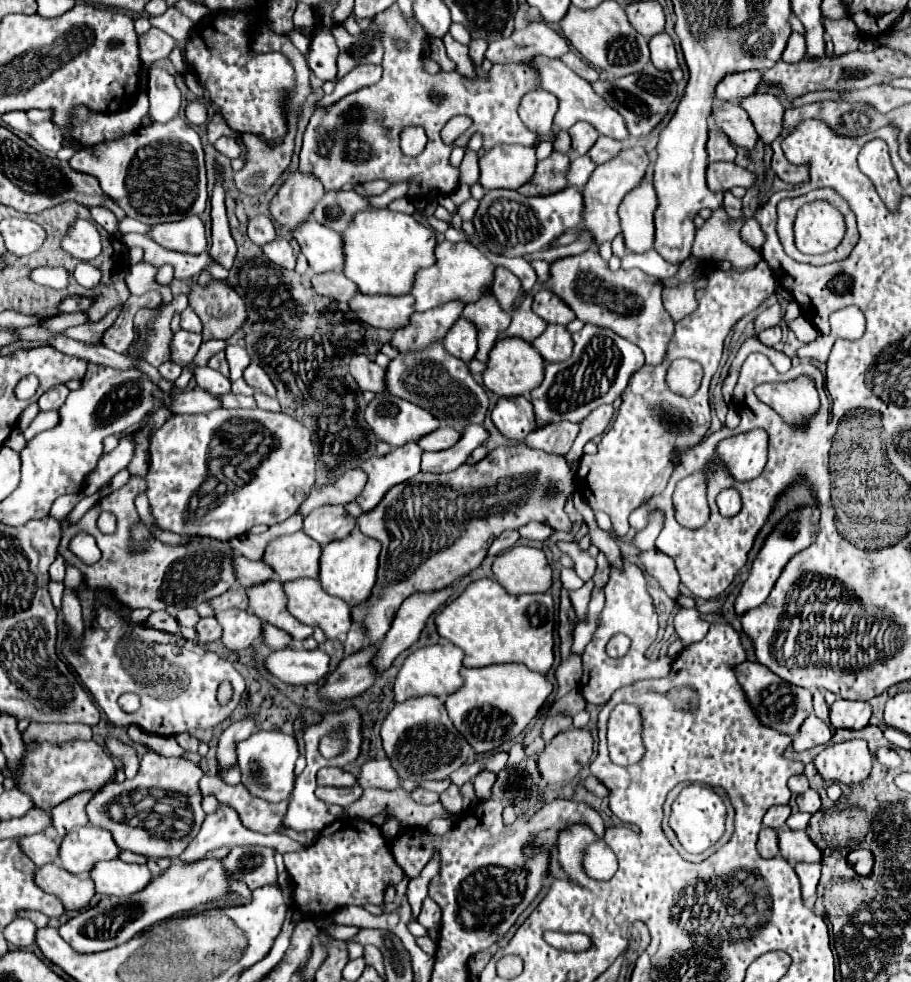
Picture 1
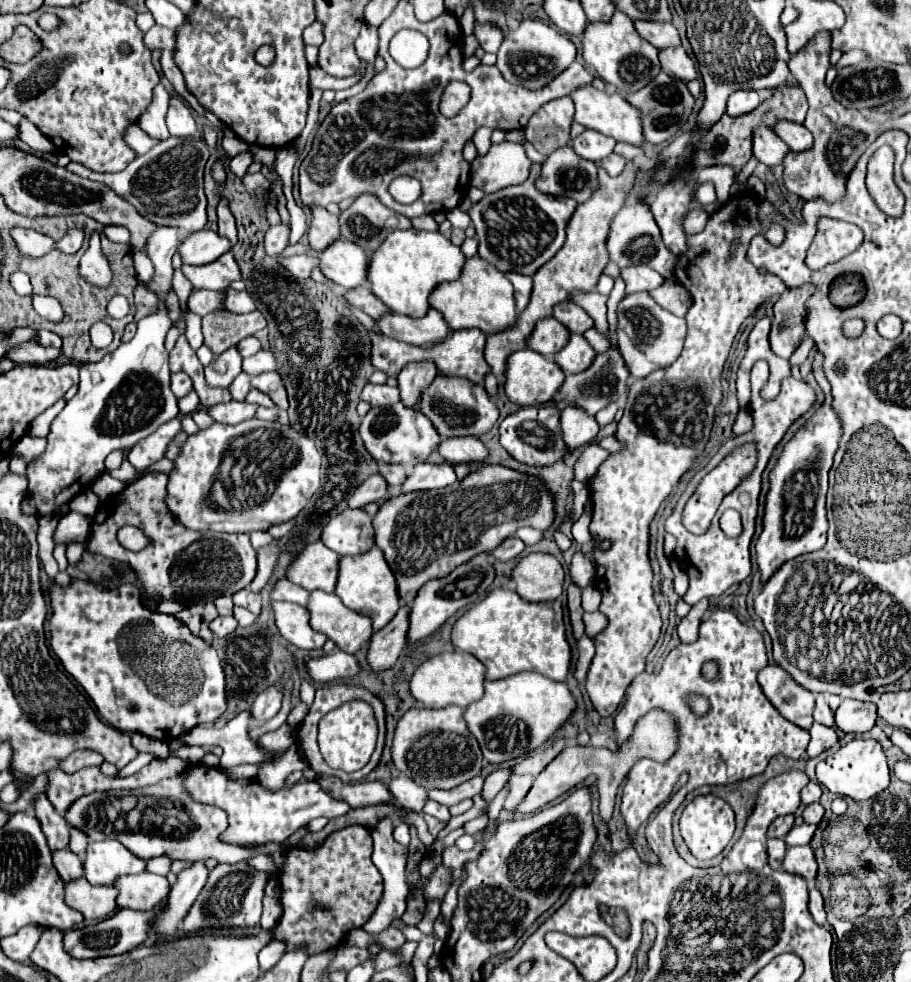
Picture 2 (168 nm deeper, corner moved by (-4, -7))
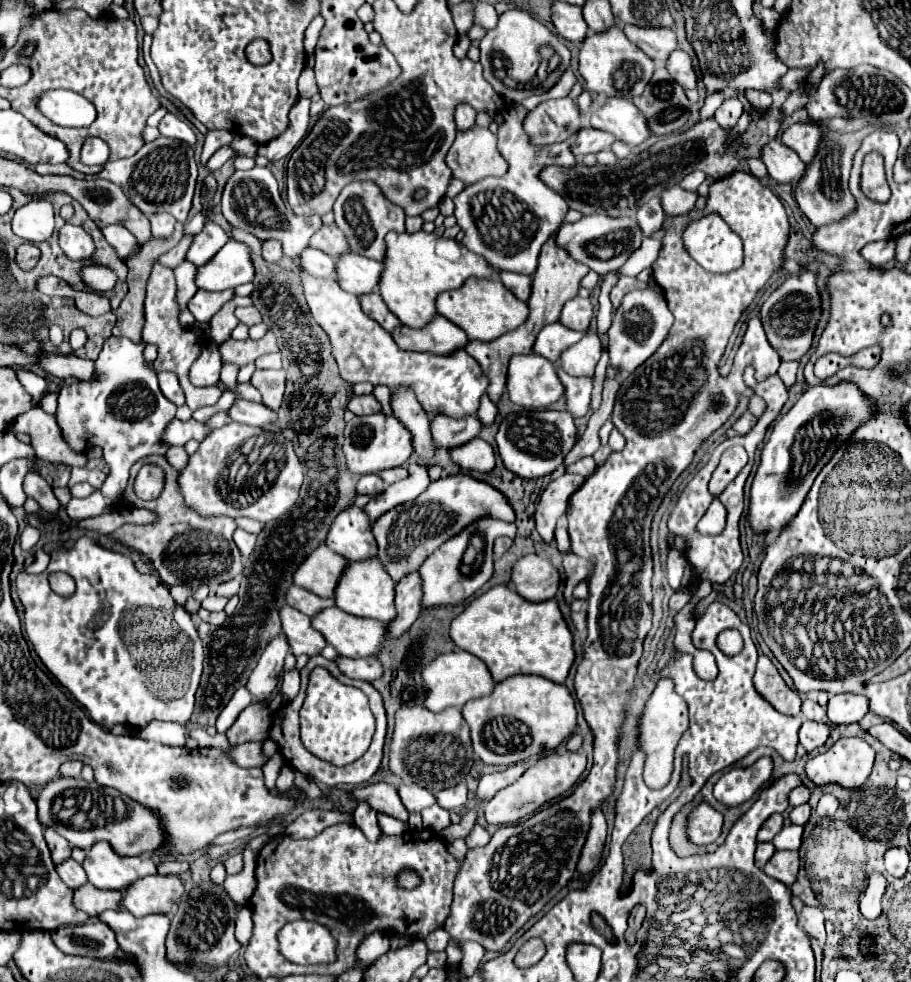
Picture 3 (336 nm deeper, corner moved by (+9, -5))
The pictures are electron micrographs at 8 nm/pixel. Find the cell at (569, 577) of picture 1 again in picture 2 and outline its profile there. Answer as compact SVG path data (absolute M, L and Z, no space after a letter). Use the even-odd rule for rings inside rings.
M577 550L577 552L573 554L569 572L571 572L573 582L579 584L579 586L585 588L585 586L593 584L593 578L595 578L595 566L593 566L593 560L591 560L589 556L585 556L583 550Z

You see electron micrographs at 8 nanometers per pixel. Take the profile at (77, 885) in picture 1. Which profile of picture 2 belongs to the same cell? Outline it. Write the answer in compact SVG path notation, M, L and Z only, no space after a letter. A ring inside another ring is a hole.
M85 878L65 884L65 900L89 920L105 920L117 910L117 888L93 886Z

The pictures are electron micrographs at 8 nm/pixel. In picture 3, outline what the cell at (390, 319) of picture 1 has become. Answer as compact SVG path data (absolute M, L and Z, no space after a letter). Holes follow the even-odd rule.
M440 314L422 328L406 328L400 324L392 330L392 338L402 350L432 354L450 354L458 348L464 348L468 342L462 328L458 328Z

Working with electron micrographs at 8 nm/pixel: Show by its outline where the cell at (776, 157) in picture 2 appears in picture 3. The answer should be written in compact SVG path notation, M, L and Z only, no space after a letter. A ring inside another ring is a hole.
M770 140L760 150L760 160L766 164L770 178L780 184L796 184L804 174L806 164L780 140Z

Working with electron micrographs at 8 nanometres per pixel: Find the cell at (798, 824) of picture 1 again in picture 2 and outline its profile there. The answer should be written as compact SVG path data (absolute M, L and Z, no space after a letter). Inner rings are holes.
M801 824L801 826L795 826L791 828L791 832L785 836L785 844L787 846L805 846L811 842L813 834L815 834L815 828L813 824Z

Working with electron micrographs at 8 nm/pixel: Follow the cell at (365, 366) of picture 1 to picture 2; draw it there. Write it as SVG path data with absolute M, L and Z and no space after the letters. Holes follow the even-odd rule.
M367 384L361 392L361 400L365 400L371 406L389 406L389 404L399 402L399 390L387 386L387 384L383 384L383 386Z

